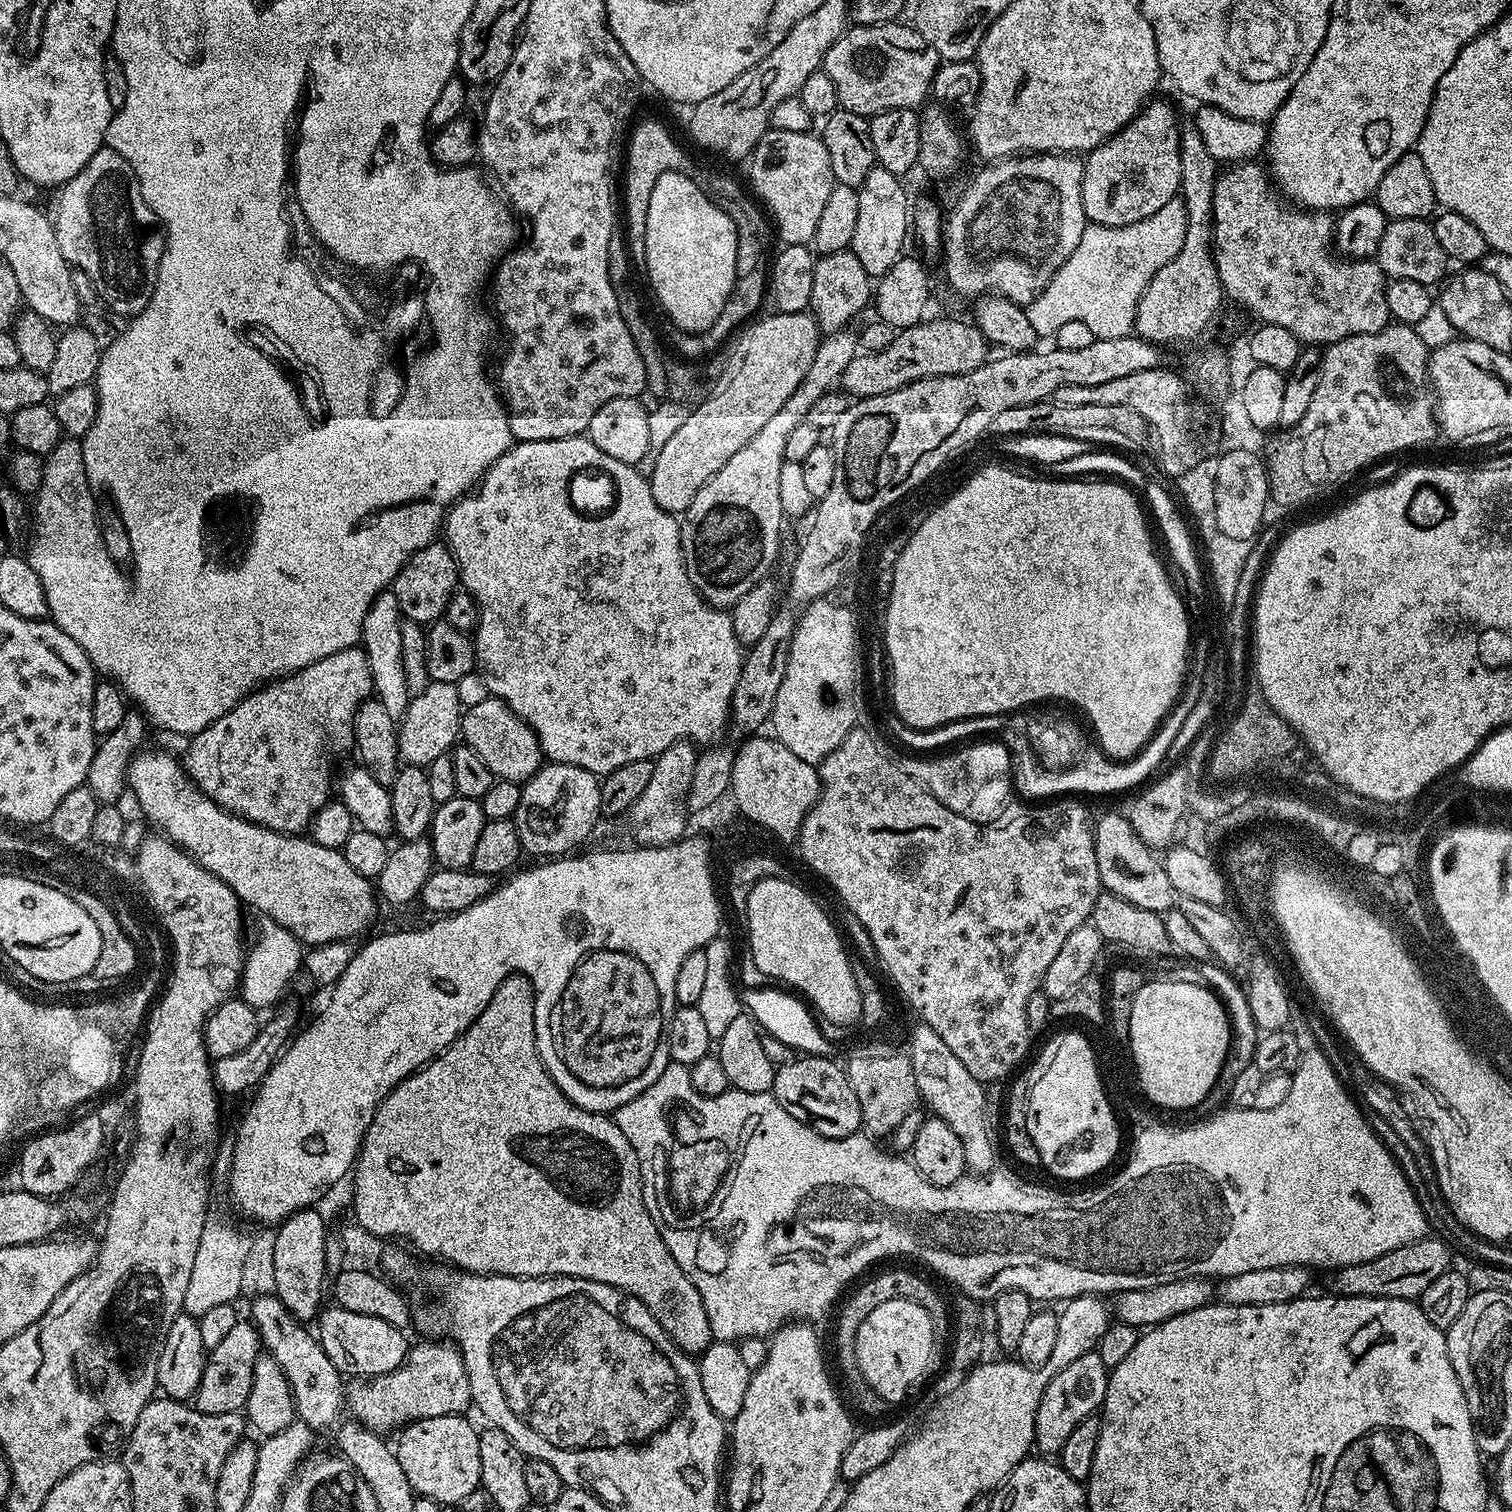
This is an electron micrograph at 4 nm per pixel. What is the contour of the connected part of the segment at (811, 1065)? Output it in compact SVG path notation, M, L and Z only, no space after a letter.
M801 1055L788 1064L777 1067L771 1095L794 1118L809 1124L826 1138L846 1138L857 1135L862 1128L862 1106L850 1086L847 1071L835 1064L832 1058Z

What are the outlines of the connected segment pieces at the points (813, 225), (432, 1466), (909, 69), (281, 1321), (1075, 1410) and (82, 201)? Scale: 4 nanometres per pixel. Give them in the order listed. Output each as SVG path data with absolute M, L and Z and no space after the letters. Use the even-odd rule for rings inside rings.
M772 128L756 143L746 164L747 183L750 188L752 183L751 191L766 209L775 235L777 232L784 244L812 244L814 230L818 230L818 218L822 218L830 190L837 185L823 139L812 135L811 131Z
M459 1415L414 1420L399 1433L400 1441L394 1444L394 1451L398 1462L402 1462L406 1482L410 1482L417 1496L437 1500L441 1506L455 1506L462 1502L462 1498L480 1488L480 1432L470 1421L464 1419L468 1418Z
M904 22L862 24L849 27L833 42L822 71L834 82L843 111L871 118L882 110L919 109L929 99L932 79L941 63L934 46L915 27L907 28Z
M274 1294L260 1296L252 1304L250 1319L256 1325L260 1343L267 1355L282 1366L282 1374L290 1382L292 1397L296 1403L296 1415L313 1430L328 1428L340 1420L340 1411L346 1408L346 1384L342 1373L320 1345L319 1339L307 1332L301 1321L295 1320L286 1306ZM341 1380L341 1381L340 1381Z
M1094 1350L1082 1354L1066 1366L1066 1370L1058 1370L1054 1378L1046 1386L1042 1394L1042 1402L1038 1402L1038 1418L1036 1419L1037 1449L1041 1448L1043 1455L1048 1458L1055 1457L1066 1446L1066 1438L1090 1415L1093 1415L1103 1405L1108 1389L1108 1377L1110 1370L1102 1362L1102 1358Z
M102 147L59 192L60 205L56 208L56 216L54 212L54 223L62 258L66 258L73 269L84 271L92 279L99 303L113 308L120 316L139 316L154 294L158 266L164 253L164 229L142 198L134 170L130 170L130 162L126 162L126 158L122 158L122 154L118 154L113 148Z

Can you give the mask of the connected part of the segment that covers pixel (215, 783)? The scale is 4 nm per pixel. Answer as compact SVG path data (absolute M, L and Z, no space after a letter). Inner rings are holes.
M363 647L347 648L338 650L338 654L330 654L330 658L322 658L310 666L306 666L300 672L294 672L290 676L277 678L267 686L261 687L252 693L251 696L245 696L240 703L234 705L222 718L215 720L206 730L197 732L195 736L187 741L188 753L182 756L185 773L194 781L196 787L204 792L218 805L219 808L225 808L227 812L233 812L235 816L241 816L244 820L249 820L255 824L261 824L263 828L269 828L275 832L285 834L300 834L311 825L316 819L316 815L323 810L325 804L329 803L330 796L328 791L333 791L334 776L332 780L332 752L344 752L347 748L351 749L354 744L354 735L352 732L352 723L356 717L356 711L365 700L373 695L372 674L370 672L370 662Z

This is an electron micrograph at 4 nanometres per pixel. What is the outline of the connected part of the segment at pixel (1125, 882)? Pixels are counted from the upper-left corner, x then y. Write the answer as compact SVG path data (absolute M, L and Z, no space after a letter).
M1110 812L1101 819L1099 817L1094 827L1095 857L1098 859L1101 887L1105 891L1114 893L1134 906L1161 914L1173 911L1181 905L1181 894L1170 882L1163 863L1157 858L1153 849L1138 837L1125 815L1120 816Z

